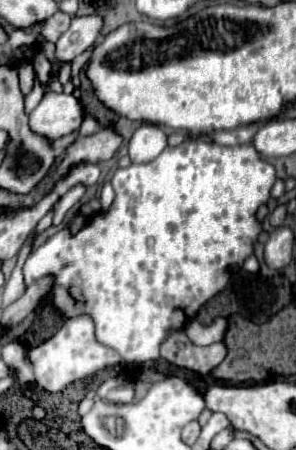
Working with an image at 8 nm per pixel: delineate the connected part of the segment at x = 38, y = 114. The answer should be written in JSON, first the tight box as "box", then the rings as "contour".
{"box":[29,91,83,139],"contour":[[[49,91],[41,103],[29,115],[29,127],[33,133],[59,139],[81,127],[83,107],[73,95]]]}

